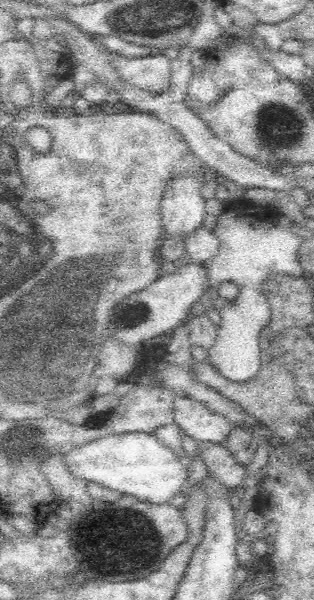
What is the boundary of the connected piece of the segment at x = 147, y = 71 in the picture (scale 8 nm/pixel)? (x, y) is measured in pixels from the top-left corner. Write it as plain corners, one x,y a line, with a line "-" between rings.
110,53
108,57
112,61
112,67
116,67
118,75
130,83
138,85
140,89
152,91
152,93
168,93
170,81
172,81
172,67
170,59
162,53
148,55
148,57
122,57
120,53

